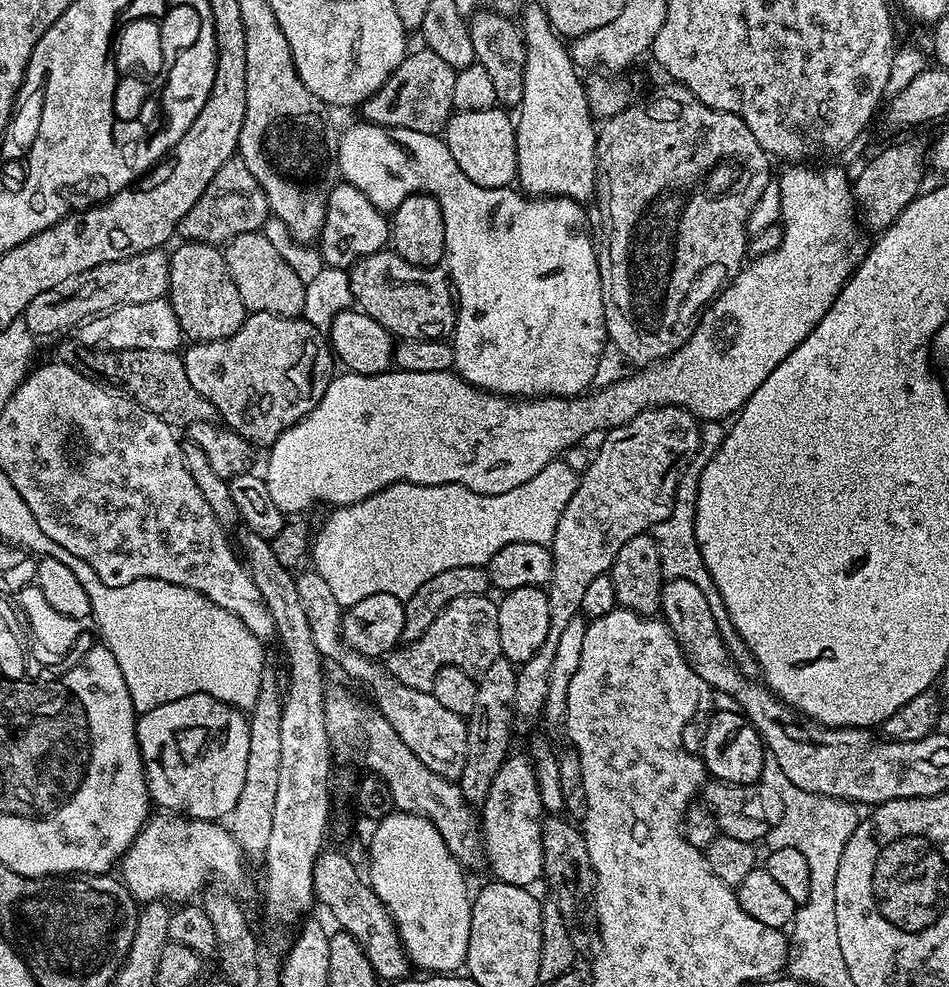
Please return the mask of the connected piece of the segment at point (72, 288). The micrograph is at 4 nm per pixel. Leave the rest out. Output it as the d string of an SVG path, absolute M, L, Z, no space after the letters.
M165 249L144 251L118 262L103 263L81 274L71 275L58 286L43 291L30 302L22 317L35 337L50 336L70 328L120 305L138 305L163 299L169 286L169 255Z

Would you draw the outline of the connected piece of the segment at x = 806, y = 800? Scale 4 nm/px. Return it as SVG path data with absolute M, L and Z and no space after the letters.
M785 783L782 791L782 811L780 821L772 826L767 834L766 844L769 849L793 848L802 850L806 860L810 862L810 870L818 870L822 862L830 862L830 866L838 866L838 858L842 858L842 850L860 825L862 812L857 805L847 800L833 800L830 796L819 796L793 784Z

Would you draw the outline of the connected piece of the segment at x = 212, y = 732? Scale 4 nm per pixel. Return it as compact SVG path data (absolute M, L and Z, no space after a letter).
M205 692L190 694L143 713L136 721L136 737L144 759L148 794L153 805L161 804L164 807L161 809L190 820L220 822L231 817L234 802L238 802L238 794L242 794L246 757L250 750L248 716L241 709L231 708L226 702Z

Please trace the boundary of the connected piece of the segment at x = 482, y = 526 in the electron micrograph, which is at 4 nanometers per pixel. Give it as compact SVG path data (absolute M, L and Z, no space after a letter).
M557 458L551 460L542 471L534 474L530 482L522 486L514 486L514 490L506 490L506 494L490 494L483 496L474 490L464 488L461 484L391 484L382 491L375 492L373 496L366 497L365 500L359 500L357 504L346 504L335 509L336 512L324 525L320 532L314 536L314 560L316 556L315 567L322 570L322 575L326 578L326 586L334 590L334 598L339 602L341 609L347 610L353 608L359 600L371 601L372 596L400 596L406 598L426 582L426 578L434 578L434 574L442 574L442 570L454 570L454 566L486 566L502 546L510 546L510 542L538 542L539 544L551 545L554 538L554 530L558 530L558 518L562 518L562 510L566 510L566 502L574 498L574 490L578 479L577 469L572 469L570 465L563 464L563 459Z

